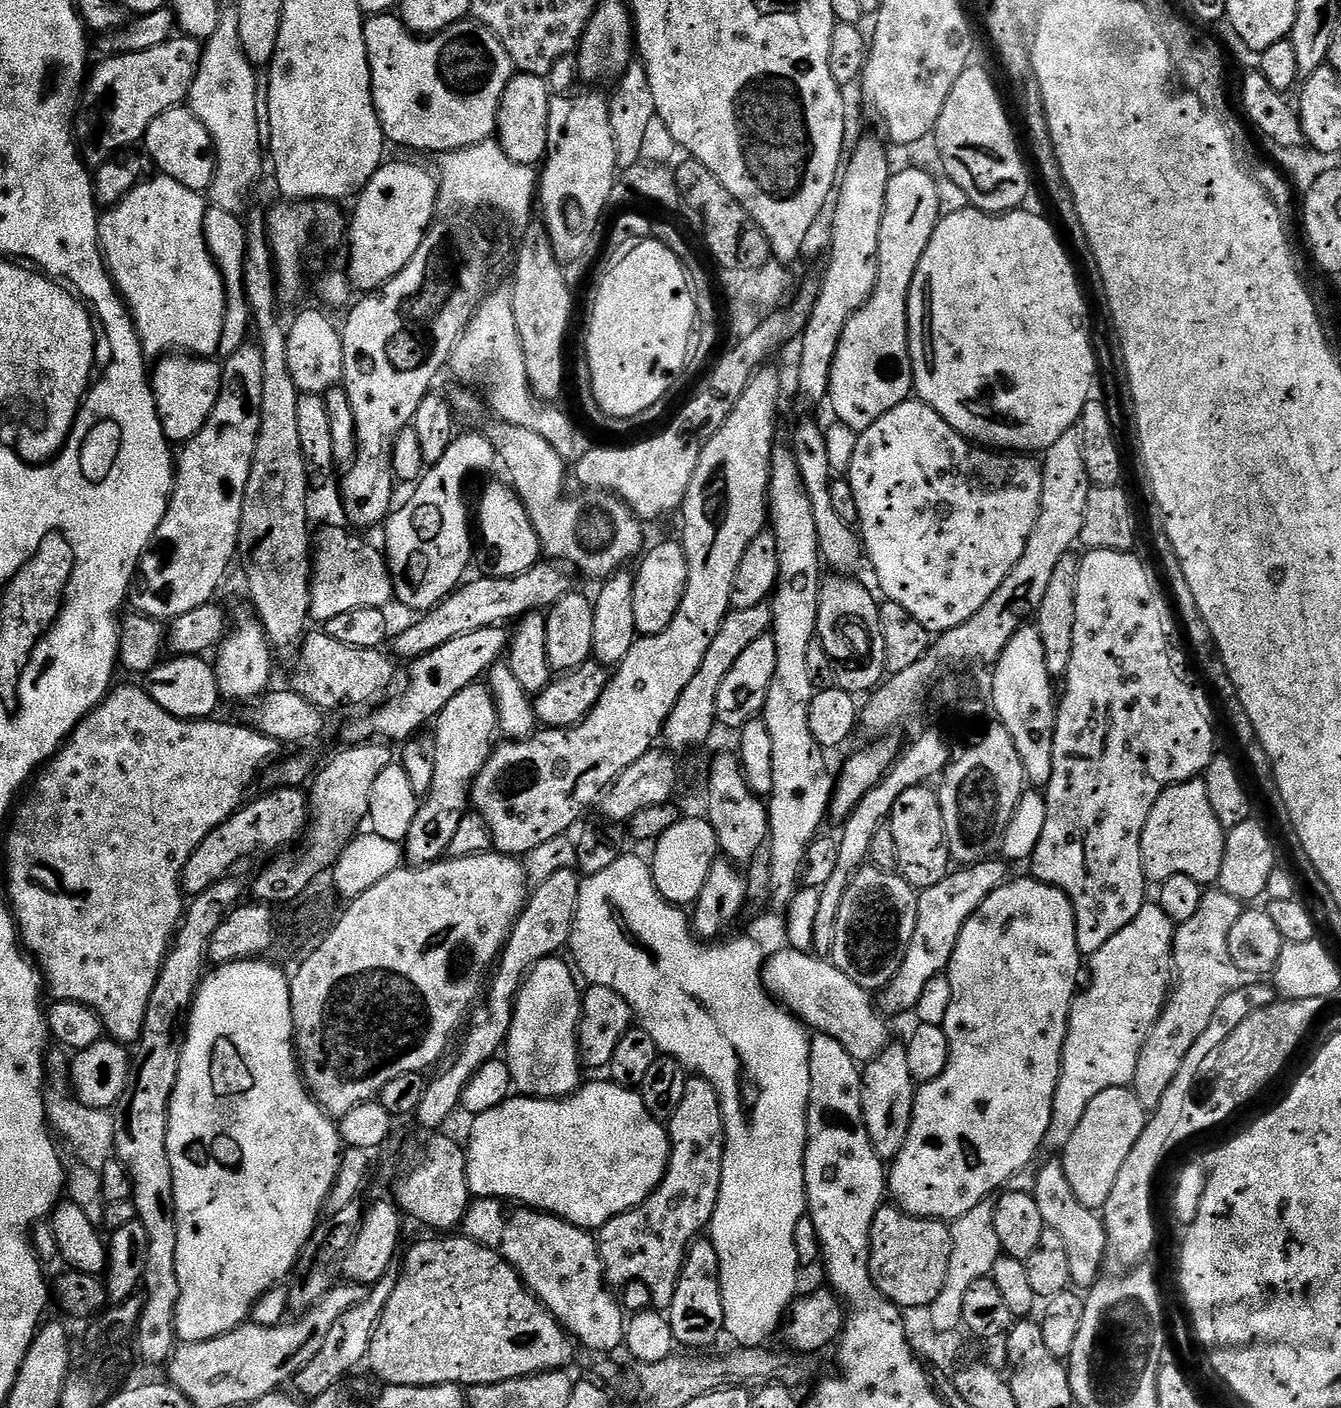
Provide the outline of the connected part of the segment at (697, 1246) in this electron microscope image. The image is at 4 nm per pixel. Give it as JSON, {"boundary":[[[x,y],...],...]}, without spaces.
{"boundary":[[[697,1239],[696,1243],[693,1244],[691,1248],[689,1248],[688,1256],[684,1259],[684,1265],[682,1266],[680,1281],[674,1290],[674,1302],[670,1305],[667,1305],[666,1315],[668,1317],[668,1321],[670,1322],[670,1326],[672,1327],[672,1333],[674,1334],[677,1345],[683,1346],[683,1344],[685,1344],[685,1346],[688,1347],[685,1349],[700,1350],[696,1348],[708,1348],[712,1343],[715,1342],[716,1339],[719,1338],[719,1336],[722,1336],[722,1333],[724,1332],[724,1307],[722,1306],[722,1290],[720,1289],[720,1263],[718,1262],[718,1250],[715,1246],[713,1246],[711,1239]]]}

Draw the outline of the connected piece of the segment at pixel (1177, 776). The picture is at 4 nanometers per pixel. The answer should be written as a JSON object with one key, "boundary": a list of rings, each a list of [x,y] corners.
{"boundary":[[[1088,550],[1080,556],[1078,570],[1078,598],[1074,598],[1074,650],[1070,650],[1070,666],[1068,673],[1062,678],[1064,696],[1059,697],[1056,709],[1056,729],[1054,730],[1054,774],[1050,774],[1050,782],[1043,793],[1046,802],[1046,823],[1042,825],[1042,838],[1038,838],[1038,846],[1030,857],[1031,875],[1044,884],[1062,890],[1070,898],[1072,909],[1076,915],[1076,941],[1081,957],[1091,958],[1122,926],[1130,926],[1134,922],[1138,910],[1146,902],[1144,884],[1146,877],[1142,866],[1142,830],[1146,826],[1146,818],[1150,810],[1154,810],[1154,802],[1170,786],[1181,784],[1187,780],[1203,777],[1204,771],[1210,766],[1212,759],[1218,755],[1216,748],[1216,732],[1212,729],[1212,720],[1204,713],[1198,697],[1192,688],[1180,677],[1172,656],[1168,653],[1168,612],[1170,600],[1166,595],[1165,585],[1158,575],[1157,569],[1136,557],[1135,551],[1119,552],[1118,550]]]}

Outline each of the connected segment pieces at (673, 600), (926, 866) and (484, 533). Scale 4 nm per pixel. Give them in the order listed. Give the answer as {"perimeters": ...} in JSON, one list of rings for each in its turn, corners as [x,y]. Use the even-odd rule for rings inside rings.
{"perimeters":[[[[679,539],[664,540],[651,548],[652,545],[639,557],[640,569],[634,572],[634,622],[640,636],[653,636],[670,626],[674,614],[678,614],[688,577],[684,545]]],[[[921,786],[906,790],[894,802],[890,823],[894,830],[894,843],[898,845],[898,872],[908,885],[917,890],[938,886],[948,877],[952,855],[948,852],[946,830],[942,818],[939,795],[931,787]]],[[[507,483],[492,484],[485,490],[484,497],[480,500],[480,536],[492,555],[488,560],[492,567],[489,568],[491,575],[514,578],[518,574],[526,574],[530,566],[541,563],[540,539],[534,530],[530,514]]]]}

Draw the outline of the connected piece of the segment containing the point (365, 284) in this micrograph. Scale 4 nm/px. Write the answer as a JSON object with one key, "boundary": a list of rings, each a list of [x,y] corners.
{"boundary":[[[404,160],[397,164],[385,162],[355,197],[355,204],[346,228],[346,275],[357,293],[367,294],[390,282],[422,246],[422,238],[437,215],[438,180],[420,164],[407,164]]]}

